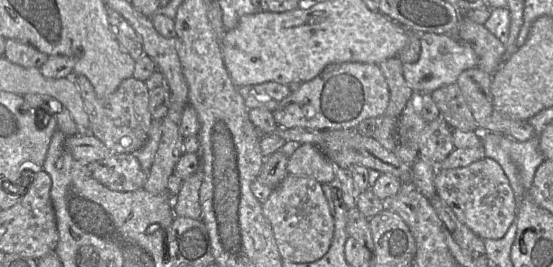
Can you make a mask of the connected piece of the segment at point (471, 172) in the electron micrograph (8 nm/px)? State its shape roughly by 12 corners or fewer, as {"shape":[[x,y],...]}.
{"shape":[[483,158],[438,170],[436,194],[481,239],[501,239],[517,203]]}

